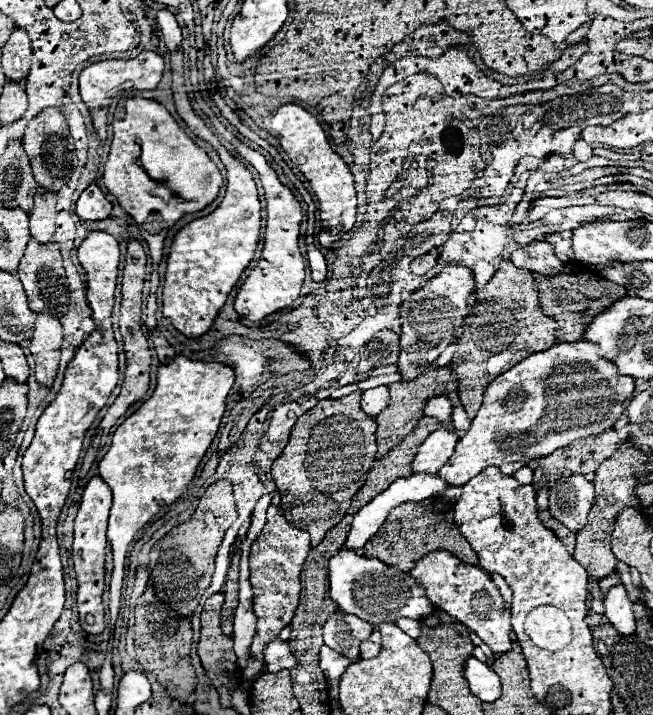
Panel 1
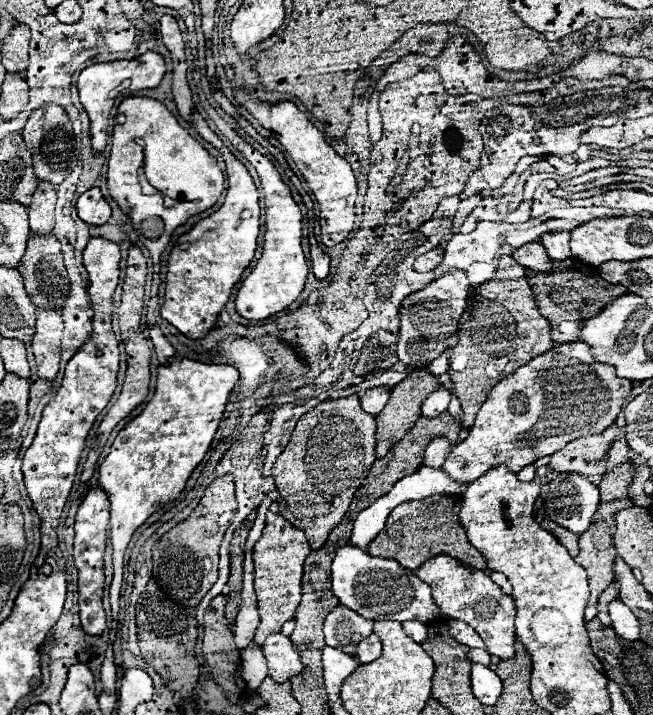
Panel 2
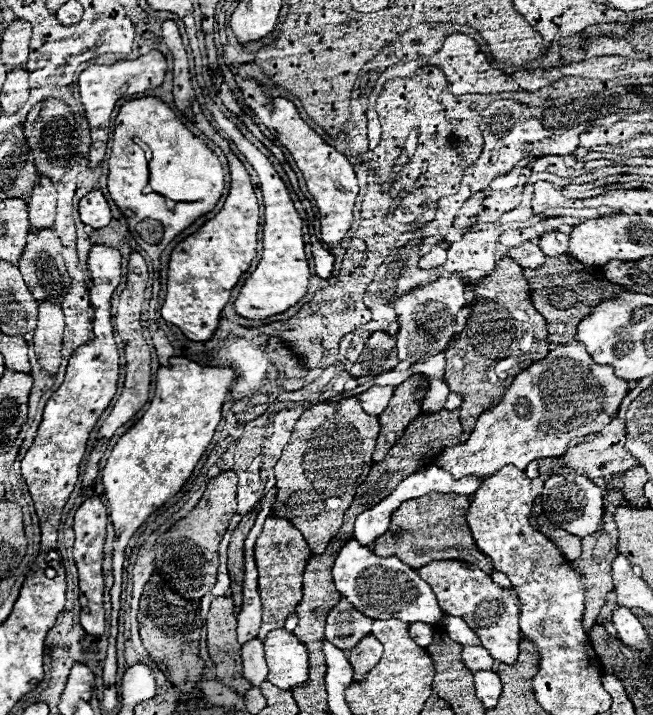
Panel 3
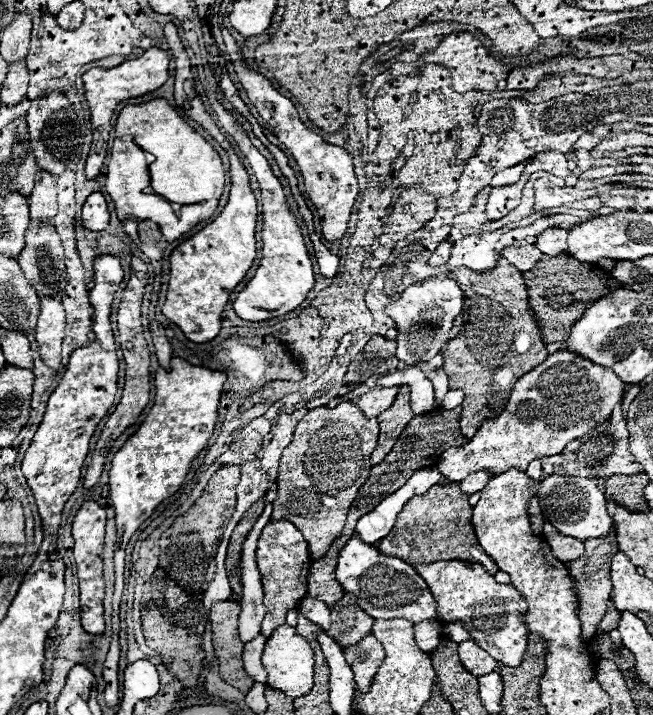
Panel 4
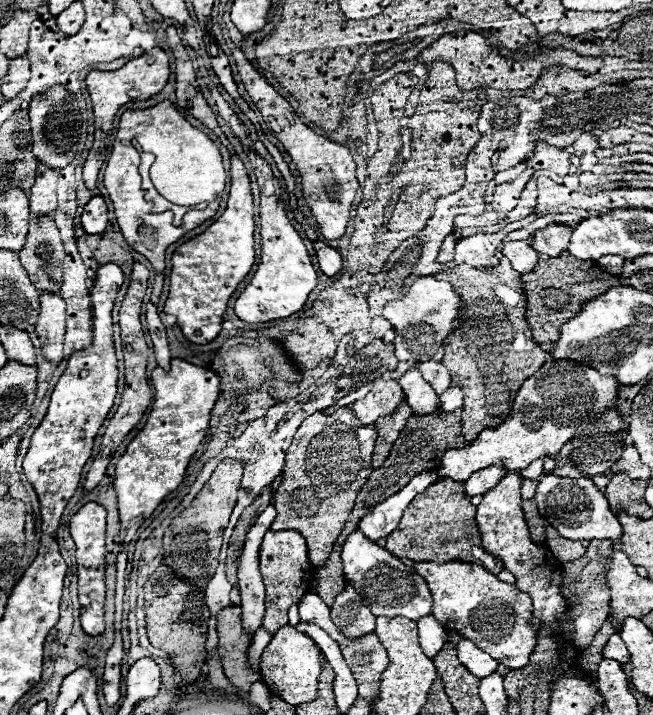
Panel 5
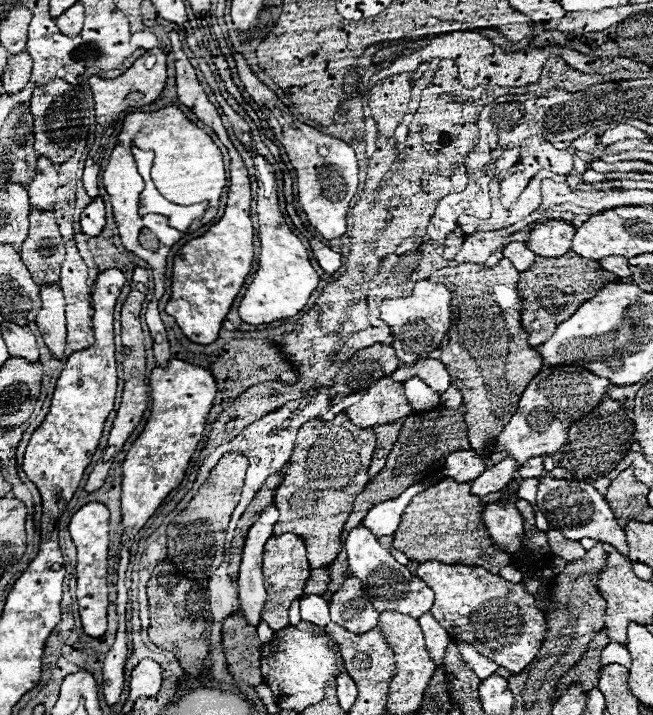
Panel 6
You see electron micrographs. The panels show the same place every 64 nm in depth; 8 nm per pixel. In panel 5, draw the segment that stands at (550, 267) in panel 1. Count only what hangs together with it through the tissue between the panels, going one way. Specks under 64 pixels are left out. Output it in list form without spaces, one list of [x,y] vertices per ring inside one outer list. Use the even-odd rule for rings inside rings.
[[[526,240],[504,244],[502,254],[512,262],[512,266],[520,274],[530,272],[536,266],[536,260],[538,260],[538,252],[534,252],[534,248],[530,248],[530,244]]]

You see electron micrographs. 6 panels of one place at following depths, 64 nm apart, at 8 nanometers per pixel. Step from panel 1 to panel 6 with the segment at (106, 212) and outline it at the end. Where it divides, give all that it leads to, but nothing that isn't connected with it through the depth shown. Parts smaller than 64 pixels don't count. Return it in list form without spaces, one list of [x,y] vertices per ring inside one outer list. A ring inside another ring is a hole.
[[[96,196],[82,212],[82,232],[88,236],[98,236],[106,224],[106,210],[104,210],[104,200]]]

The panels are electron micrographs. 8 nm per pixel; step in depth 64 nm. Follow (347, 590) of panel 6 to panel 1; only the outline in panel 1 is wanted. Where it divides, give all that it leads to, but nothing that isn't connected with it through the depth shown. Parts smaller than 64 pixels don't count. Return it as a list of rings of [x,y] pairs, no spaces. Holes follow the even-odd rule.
[[[336,612],[324,624],[324,642],[328,642],[328,646],[338,654],[344,654],[350,662],[358,662],[360,644],[362,640],[366,640],[366,636],[370,636],[372,630],[372,624],[356,616]]]

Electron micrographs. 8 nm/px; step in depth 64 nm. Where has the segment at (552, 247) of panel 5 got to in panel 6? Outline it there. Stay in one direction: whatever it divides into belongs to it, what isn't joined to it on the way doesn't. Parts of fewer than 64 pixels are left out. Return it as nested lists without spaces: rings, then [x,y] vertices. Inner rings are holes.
[[[546,220],[544,224],[536,226],[530,232],[530,238],[526,244],[538,256],[558,258],[558,256],[564,256],[572,248],[574,232],[576,232],[576,228],[568,222]]]

